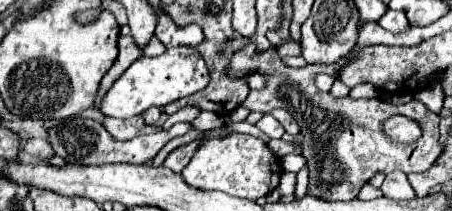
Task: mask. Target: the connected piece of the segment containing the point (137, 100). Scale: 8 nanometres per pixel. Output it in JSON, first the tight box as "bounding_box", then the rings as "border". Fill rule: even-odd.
{"bounding_box":[99,46,209,118],"border":[[[177,46],[167,48],[161,56],[141,56],[135,60],[109,88],[109,92],[101,98],[99,110],[101,114],[109,118],[133,118],[137,114],[143,114],[151,106],[165,106],[169,102],[175,102],[183,96],[191,96],[199,90],[203,90],[209,84],[209,72],[205,66],[205,60],[193,46]]]}

